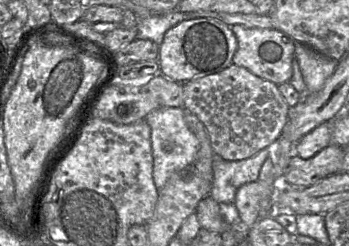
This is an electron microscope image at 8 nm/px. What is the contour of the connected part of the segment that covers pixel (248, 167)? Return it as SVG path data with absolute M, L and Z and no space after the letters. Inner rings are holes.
M272 147L264 148L252 157L238 161L227 161L213 154L213 183L210 196L219 204L234 203L237 190L244 184L258 180L261 167L272 153Z

